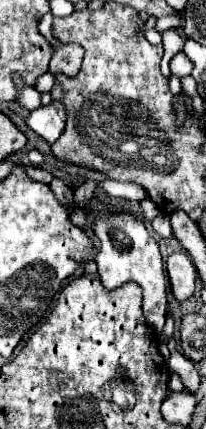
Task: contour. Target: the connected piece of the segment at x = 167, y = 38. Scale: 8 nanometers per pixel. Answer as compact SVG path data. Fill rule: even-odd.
M174 28L163 31L161 36L164 54L160 63L160 70L168 78L171 75L169 68L170 60L175 54L183 50L185 41Z

